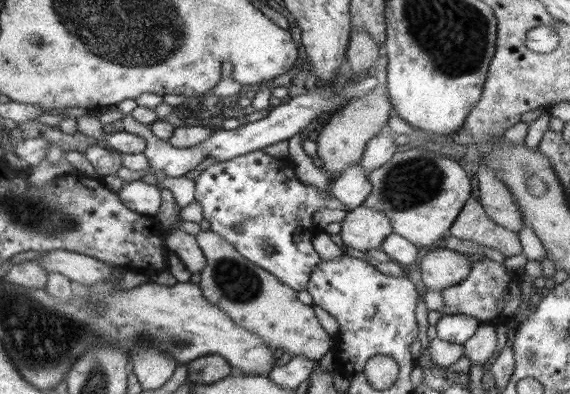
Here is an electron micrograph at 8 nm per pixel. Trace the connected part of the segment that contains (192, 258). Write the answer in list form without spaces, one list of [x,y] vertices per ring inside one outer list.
[[[182,227],[172,230],[167,235],[165,245],[184,262],[192,274],[206,267],[207,259],[198,245],[196,236],[188,234]]]

